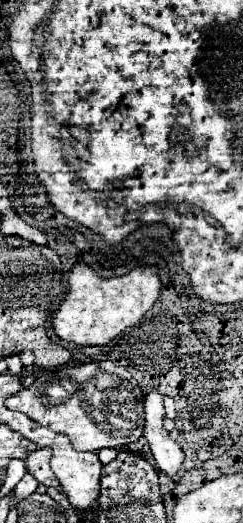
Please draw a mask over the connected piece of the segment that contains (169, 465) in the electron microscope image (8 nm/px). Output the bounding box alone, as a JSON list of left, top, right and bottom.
[144,392,184,476]

